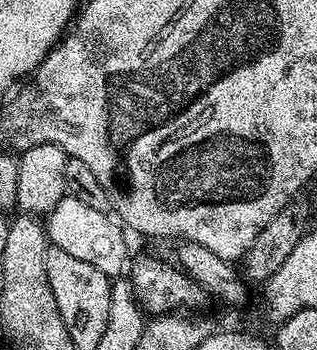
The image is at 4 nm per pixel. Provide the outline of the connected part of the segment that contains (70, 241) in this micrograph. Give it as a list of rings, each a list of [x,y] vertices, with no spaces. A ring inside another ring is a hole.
[[[66,196],[59,200],[59,204],[55,204],[55,208],[44,219],[44,223],[45,232],[54,247],[75,256],[78,260],[83,260],[83,264],[91,264],[91,268],[99,268],[99,272],[103,272],[103,276],[110,280],[120,279],[124,275],[121,274],[124,270],[126,273],[131,262],[129,246],[125,243],[126,231],[112,213],[104,214],[99,212],[99,208],[90,208],[83,204],[83,200]]]

